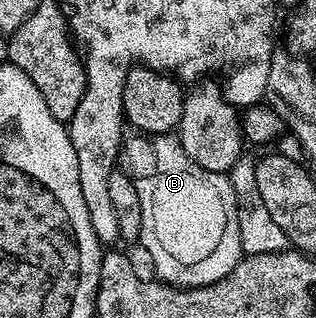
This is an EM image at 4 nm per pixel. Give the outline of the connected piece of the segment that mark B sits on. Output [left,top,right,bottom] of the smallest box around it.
[121,134,245,288]

